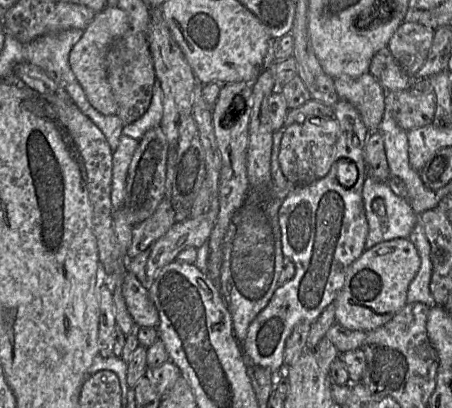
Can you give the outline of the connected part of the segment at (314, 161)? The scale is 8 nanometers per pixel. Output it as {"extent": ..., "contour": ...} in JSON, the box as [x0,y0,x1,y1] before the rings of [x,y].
{"extent":[279,117,338,186],"contour":[[[313,117],[301,123],[293,123],[283,133],[279,163],[285,178],[293,186],[305,186],[326,176],[332,164],[332,156],[338,136],[338,122],[333,117]]]}

